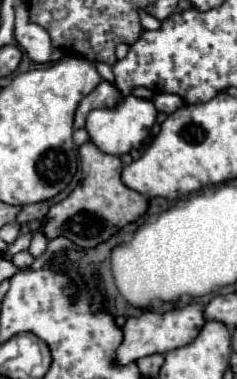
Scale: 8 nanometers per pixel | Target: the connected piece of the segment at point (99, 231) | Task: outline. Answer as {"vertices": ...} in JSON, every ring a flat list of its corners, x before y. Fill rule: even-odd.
{"vertices":[[87,141,85,145,79,147,79,157,83,171,79,185,73,189,69,197,65,197,61,203,49,209,49,213,41,219,39,231,47,239,67,237,77,247,89,249,107,241,117,229,141,217,147,211,147,197,121,183,123,165,117,155,107,155,99,151,91,141]]}

